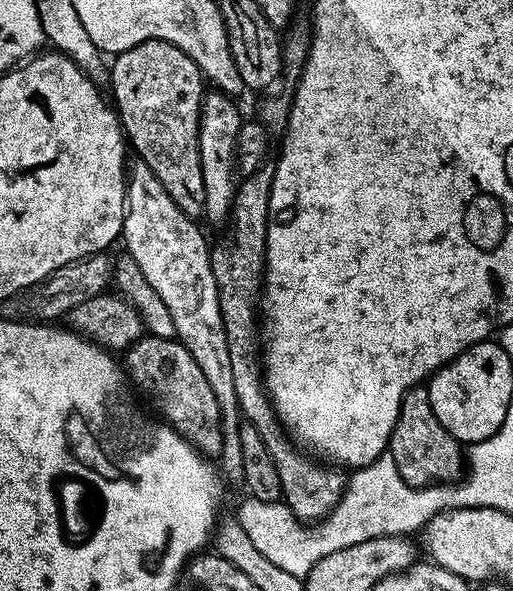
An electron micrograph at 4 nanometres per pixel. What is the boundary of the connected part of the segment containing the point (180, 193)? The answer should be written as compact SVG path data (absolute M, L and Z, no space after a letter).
M148 40L147 42L139 42L139 46L131 46L131 50L116 53L111 60L111 71L109 74L109 84L113 88L112 103L115 105L115 111L120 119L121 127L127 137L128 143L137 151L136 155L143 162L147 162L147 166L151 166L151 170L155 174L155 178L159 178L159 182L163 182L163 190L167 190L167 194L171 194L171 202L175 202L175 206L179 206L179 210L183 210L183 214L197 218L204 213L205 195L203 194L203 170L199 162L199 126L201 125L201 97L203 95L203 77L196 60L192 60L187 54L183 54L183 50L179 50L179 46L171 46L171 42L166 40Z

